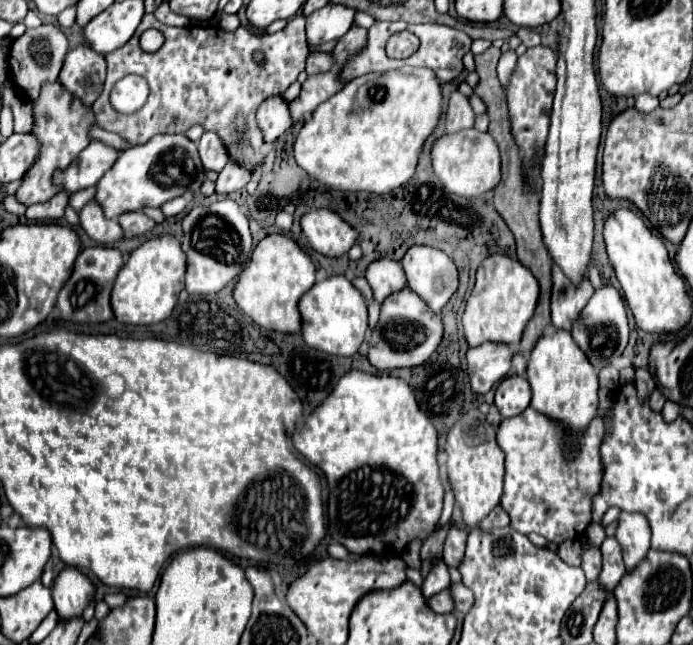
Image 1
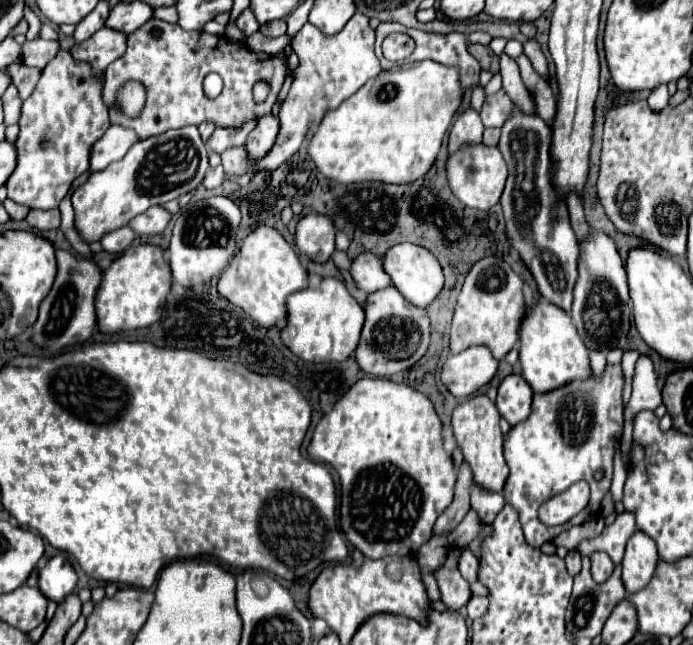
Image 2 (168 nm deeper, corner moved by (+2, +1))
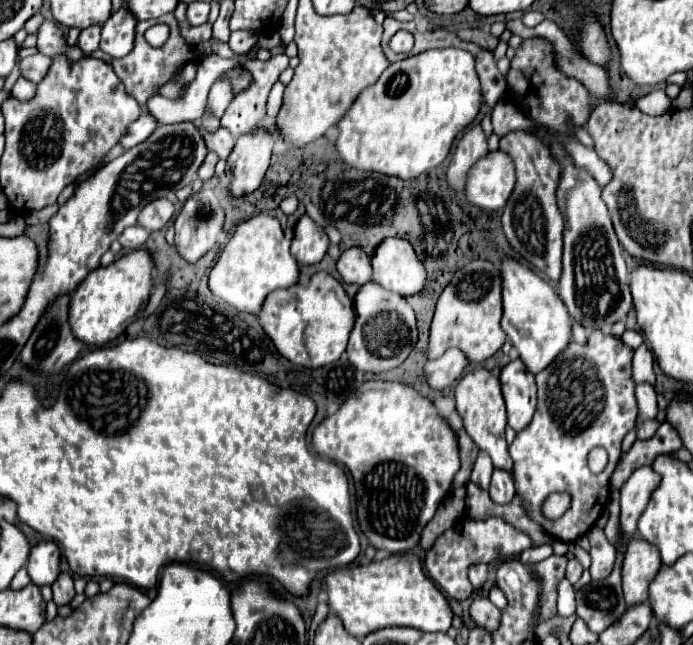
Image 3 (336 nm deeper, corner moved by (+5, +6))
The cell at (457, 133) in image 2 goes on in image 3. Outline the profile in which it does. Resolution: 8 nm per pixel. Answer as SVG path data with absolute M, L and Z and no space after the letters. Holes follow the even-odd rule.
M472 125L470 129L466 129L466 133L462 135L462 139L456 145L456 151L452 155L446 179L448 185L462 193L466 187L466 177L468 171L474 167L474 163L482 157L488 155L488 143L484 137L484 131L480 129L480 125Z

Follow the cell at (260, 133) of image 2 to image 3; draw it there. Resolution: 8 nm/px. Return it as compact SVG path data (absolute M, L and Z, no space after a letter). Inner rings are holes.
M262 127L254 133L246 133L236 139L236 145L228 155L226 165L226 177L230 179L230 197L244 197L262 185L264 173L270 163L272 145L274 135L270 133L270 129Z

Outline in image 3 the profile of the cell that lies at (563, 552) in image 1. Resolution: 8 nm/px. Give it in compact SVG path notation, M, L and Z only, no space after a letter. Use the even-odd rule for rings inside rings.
M570 559L568 567L566 567L566 579L574 585L578 579L582 577L582 565L578 559Z

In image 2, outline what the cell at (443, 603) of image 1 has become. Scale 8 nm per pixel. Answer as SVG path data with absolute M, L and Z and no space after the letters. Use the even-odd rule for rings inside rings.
M451 548L443 568L435 570L435 578L439 584L439 592L441 592L441 602L453 610L463 608L471 596L467 580L457 572L457 552L459 550Z

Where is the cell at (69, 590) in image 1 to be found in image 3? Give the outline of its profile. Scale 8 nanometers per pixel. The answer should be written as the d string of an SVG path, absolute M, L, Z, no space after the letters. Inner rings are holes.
M40 541L28 557L28 575L38 587L52 585L60 573L60 549L54 541Z

